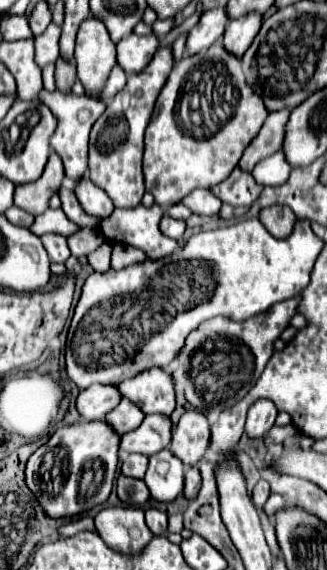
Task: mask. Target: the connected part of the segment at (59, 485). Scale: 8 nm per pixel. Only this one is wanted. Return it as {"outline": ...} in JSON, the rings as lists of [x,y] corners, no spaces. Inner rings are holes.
{"outline":[[[82,420],[58,428],[48,444],[40,446],[26,464],[26,484],[46,508],[46,514],[52,518],[76,516],[106,502],[114,486],[118,444],[120,436],[104,420]]]}

